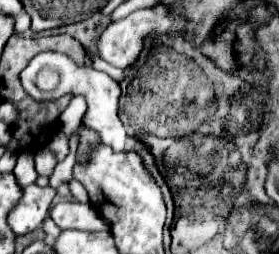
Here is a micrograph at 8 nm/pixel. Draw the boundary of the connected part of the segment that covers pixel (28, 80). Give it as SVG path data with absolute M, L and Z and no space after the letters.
M41 52L21 72L21 84L25 92L35 100L57 100L63 94L83 94L87 98L87 112L83 116L83 122L101 134L103 144L111 146L113 150L123 150L127 132L119 118L121 88L115 80L105 76L105 72L97 72L85 64L77 66L69 56L59 52Z

